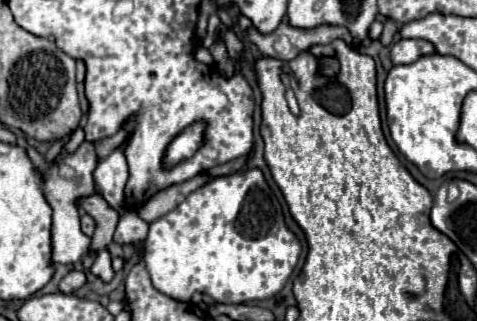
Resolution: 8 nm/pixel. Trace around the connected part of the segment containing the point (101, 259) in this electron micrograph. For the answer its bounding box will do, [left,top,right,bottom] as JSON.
[90,250,116,282]

